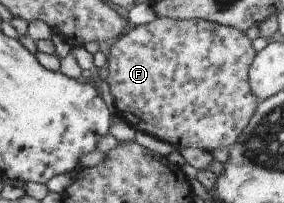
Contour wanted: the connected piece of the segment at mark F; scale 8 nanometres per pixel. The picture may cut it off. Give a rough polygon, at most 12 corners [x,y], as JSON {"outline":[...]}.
{"outline":[[156,16],[106,58],[135,131],[211,152],[260,102],[239,29]]}

